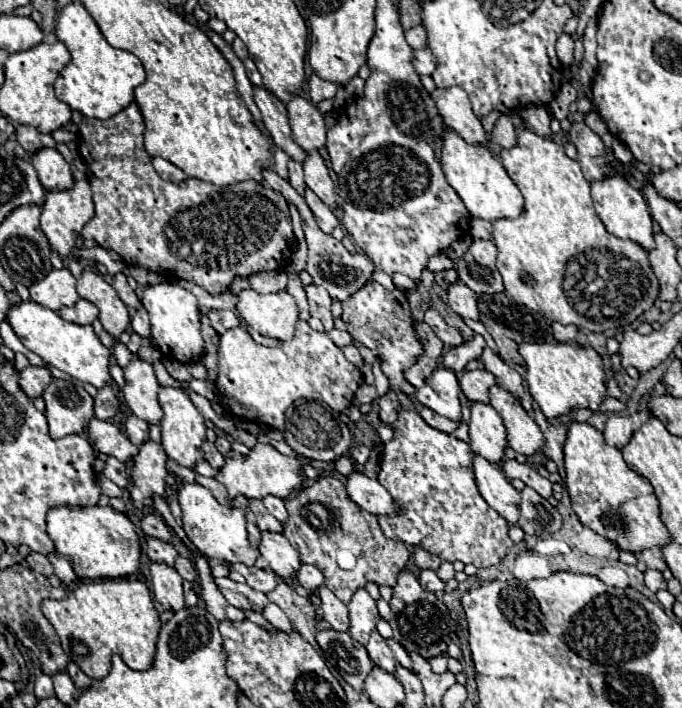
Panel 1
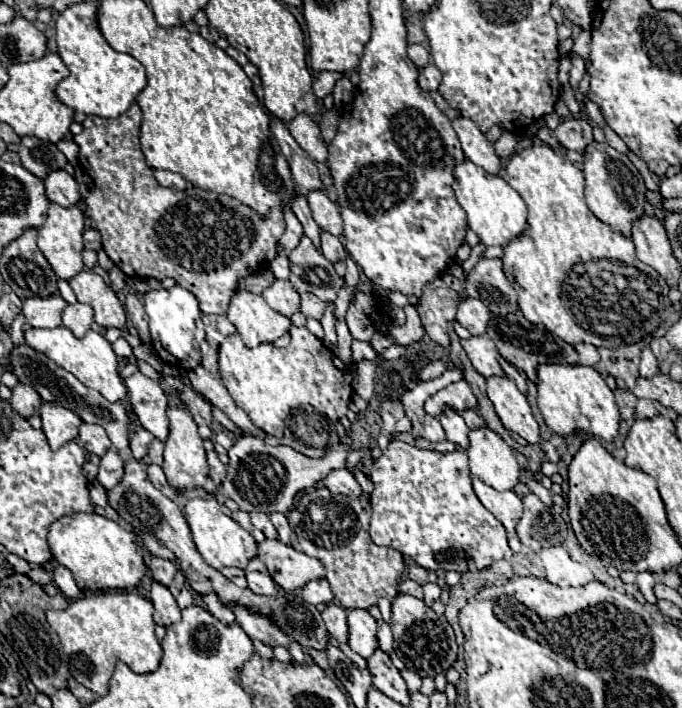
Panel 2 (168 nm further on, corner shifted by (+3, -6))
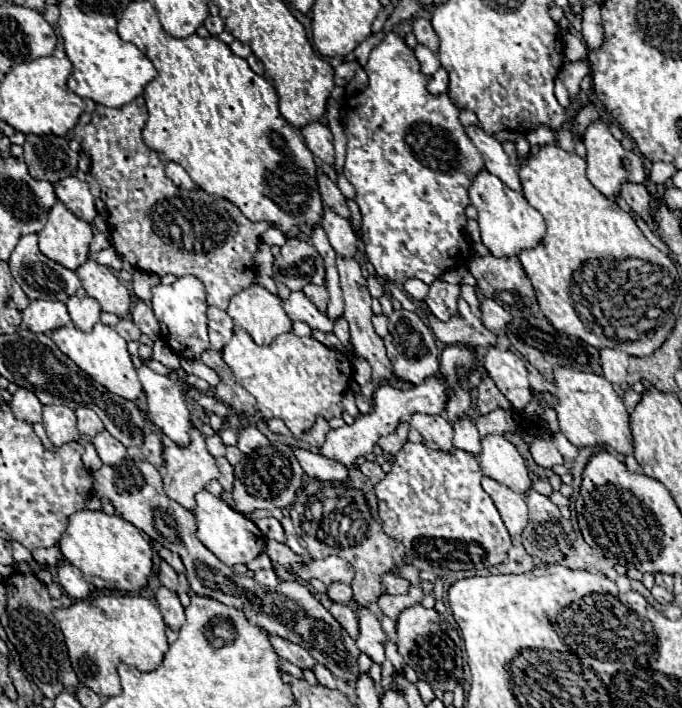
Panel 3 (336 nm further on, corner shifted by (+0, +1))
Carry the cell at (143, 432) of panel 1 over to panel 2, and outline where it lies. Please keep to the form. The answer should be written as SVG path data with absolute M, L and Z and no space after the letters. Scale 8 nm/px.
M140 429L136 431L132 437L130 437L130 449L132 449L132 455L142 461L146 455L148 455L148 449L150 449L150 443L152 443L154 435L146 429Z

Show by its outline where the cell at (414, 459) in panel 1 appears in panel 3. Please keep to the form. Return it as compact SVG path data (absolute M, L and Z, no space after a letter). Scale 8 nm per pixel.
M405 442L403 448L395 454L395 464L391 466L391 472L379 484L375 484L379 518L383 522L385 534L403 542L409 558L441 570L473 570L505 562L511 548L511 536L493 500L481 488L481 478L483 474L477 458L465 450L441 452L429 448L425 442Z

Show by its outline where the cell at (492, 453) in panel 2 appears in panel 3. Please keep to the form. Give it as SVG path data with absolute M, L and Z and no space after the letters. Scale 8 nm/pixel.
M483 436L481 454L477 456L485 476L509 486L517 494L527 494L531 480L527 474L525 460L517 448L505 436Z

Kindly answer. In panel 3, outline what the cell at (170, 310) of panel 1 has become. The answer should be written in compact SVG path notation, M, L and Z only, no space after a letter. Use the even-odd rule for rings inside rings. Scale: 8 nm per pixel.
M195 276L177 278L173 284L157 284L153 290L153 312L157 322L161 324L161 338L173 348L179 358L201 358L201 354L210 347L207 325L207 302L205 302L205 288L201 280ZM163 328L167 336L163 336Z

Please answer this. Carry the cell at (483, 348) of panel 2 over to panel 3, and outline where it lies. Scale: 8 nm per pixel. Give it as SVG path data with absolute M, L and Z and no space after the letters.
M462 298L458 300L458 312L451 316L449 322L439 322L435 316L431 316L431 328L435 336L445 344L461 342L469 344L469 348L497 344L495 336L483 326L480 318L472 313L470 306Z

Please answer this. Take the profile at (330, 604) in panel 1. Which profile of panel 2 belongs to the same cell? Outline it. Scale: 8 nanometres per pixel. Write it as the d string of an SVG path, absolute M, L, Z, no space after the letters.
M328 603L326 609L322 611L322 619L330 631L330 635L338 641L338 643L346 643L348 641L348 623L346 623L346 609L336 605L336 603Z

